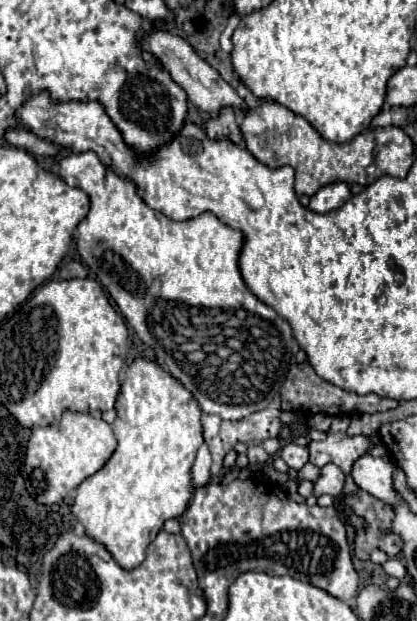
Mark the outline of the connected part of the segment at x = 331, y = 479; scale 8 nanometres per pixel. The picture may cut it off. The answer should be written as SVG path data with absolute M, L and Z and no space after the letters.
M329 463L321 469L319 479L313 483L313 497L321 497L325 493L329 493L333 497L339 497L341 489L343 489L343 483L345 483L345 475L341 473L341 469L337 465Z

